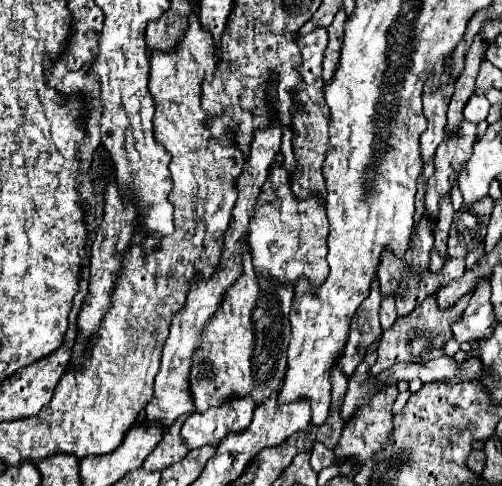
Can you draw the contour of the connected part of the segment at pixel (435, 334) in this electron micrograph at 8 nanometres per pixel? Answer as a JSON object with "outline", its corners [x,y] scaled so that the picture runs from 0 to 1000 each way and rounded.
{"outline":[[[861,607],[837,628],[837,636],[829,636],[825,644],[817,644],[801,656],[789,656],[789,665],[773,681],[765,681],[765,693],[753,710],[753,739],[737,759],[741,776],[749,776],[757,763],[773,759],[785,747],[813,747],[813,743],[853,747],[857,739],[869,739],[869,735],[884,730],[880,718],[884,718],[888,702],[900,693],[900,669],[908,660],[916,660],[916,652],[920,652],[920,644],[932,628],[932,615],[936,615],[936,607],[924,607],[904,632],[880,640],[880,636],[873,636],[869,611]]]}

